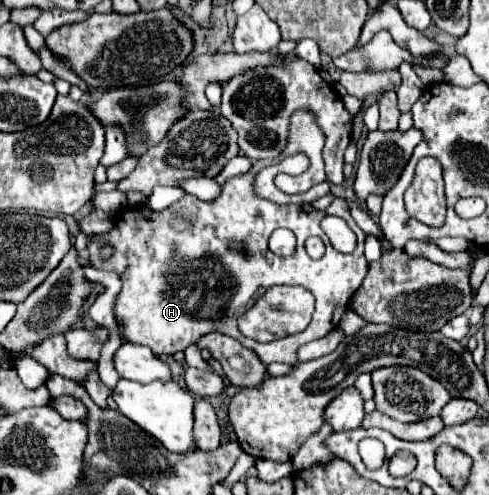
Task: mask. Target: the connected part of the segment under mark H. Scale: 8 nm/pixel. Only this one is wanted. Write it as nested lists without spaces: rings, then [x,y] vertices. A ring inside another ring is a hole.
[[[281,156],[255,162],[249,172],[227,180],[221,186],[221,194],[211,202],[185,194],[179,202],[161,212],[155,212],[145,204],[129,206],[117,214],[113,230],[91,236],[87,246],[91,268],[119,274],[123,284],[115,298],[115,318],[123,328],[125,340],[149,346],[155,356],[173,356],[193,344],[197,336],[221,332],[239,340],[245,348],[253,348],[263,364],[297,364],[299,346],[327,336],[339,324],[353,292],[367,274],[367,260],[363,254],[365,232],[349,216],[343,198],[337,198],[325,212],[305,212],[301,206],[279,206],[255,196],[251,188],[255,174],[279,160]],[[327,214],[341,216],[357,234],[357,248],[351,254],[337,252],[329,244],[329,238],[319,226],[321,218]],[[275,228],[289,228],[297,236],[297,248],[287,258],[273,254],[267,246]],[[309,236],[323,236],[327,246],[323,258],[313,260],[307,254],[305,240]],[[103,242],[111,242],[115,248],[115,254],[105,262],[99,258],[99,246]],[[231,242],[241,244],[243,250],[231,248]],[[275,284],[307,288],[315,296],[315,314],[301,334],[259,344],[237,330],[237,318]]]

